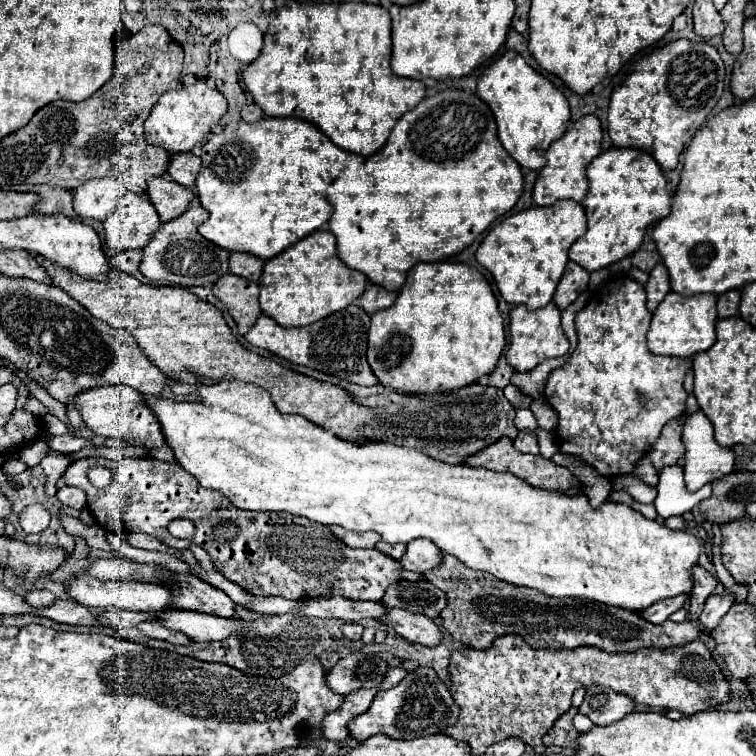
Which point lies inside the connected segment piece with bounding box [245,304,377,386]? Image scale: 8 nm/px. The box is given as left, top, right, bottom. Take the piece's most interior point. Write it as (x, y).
(336, 345)

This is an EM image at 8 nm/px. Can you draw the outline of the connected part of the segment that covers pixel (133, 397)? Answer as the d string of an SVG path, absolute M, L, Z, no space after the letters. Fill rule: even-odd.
M99 386L85 390L75 396L73 400L75 408L79 410L85 426L97 434L97 436L111 436L125 440L127 444L133 446L143 446L143 448L157 448L165 446L165 438L161 434L161 426L153 412L147 408L147 404L141 400L141 394L137 390L131 390L129 386Z

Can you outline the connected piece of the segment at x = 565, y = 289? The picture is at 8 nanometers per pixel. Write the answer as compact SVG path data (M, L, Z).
M567 262L567 268L563 272L563 278L561 278L555 298L553 298L555 306L559 310L565 310L571 302L577 300L577 296L587 288L587 284L589 284L589 272L583 270L575 262Z

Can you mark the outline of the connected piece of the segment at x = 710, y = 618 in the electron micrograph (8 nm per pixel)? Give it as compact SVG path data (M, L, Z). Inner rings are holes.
M727 588L719 594L713 594L711 598L707 598L705 610L701 612L699 620L705 624L707 630L713 630L717 626L717 622L727 614L727 610L731 608L733 602L735 602L735 594Z

